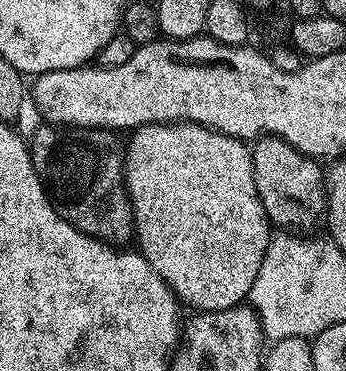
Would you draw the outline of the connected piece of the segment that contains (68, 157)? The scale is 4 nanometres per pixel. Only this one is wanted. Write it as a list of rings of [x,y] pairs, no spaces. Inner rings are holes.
[[[41,124],[28,139],[29,155],[33,161],[35,172],[45,189],[49,203],[75,228],[84,234],[91,234],[94,238],[110,244],[125,244],[134,237],[133,202],[129,198],[129,189],[125,186],[125,151],[116,133],[104,128],[58,128],[53,124]]]

